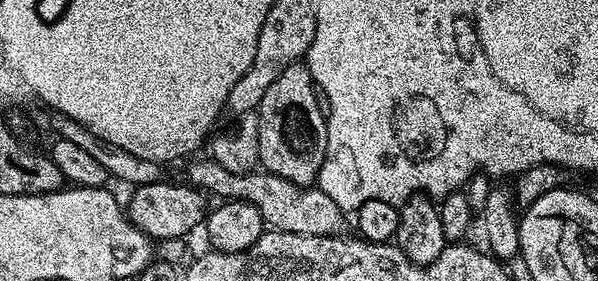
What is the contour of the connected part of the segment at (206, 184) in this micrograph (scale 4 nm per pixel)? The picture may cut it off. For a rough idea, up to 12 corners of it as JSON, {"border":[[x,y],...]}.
{"border":[[192,160],[188,182],[255,205],[266,228],[341,235],[346,212],[320,187],[264,169]]}

